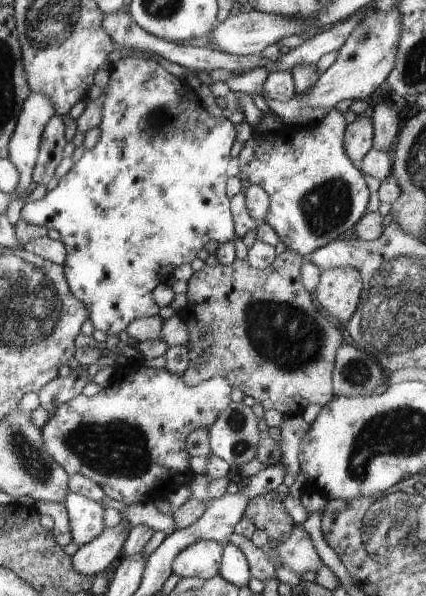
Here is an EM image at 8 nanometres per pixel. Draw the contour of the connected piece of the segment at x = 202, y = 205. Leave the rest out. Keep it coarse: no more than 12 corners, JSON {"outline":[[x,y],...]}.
{"outline":[[154,60],[20,218],[118,335],[236,237],[237,131]]}

